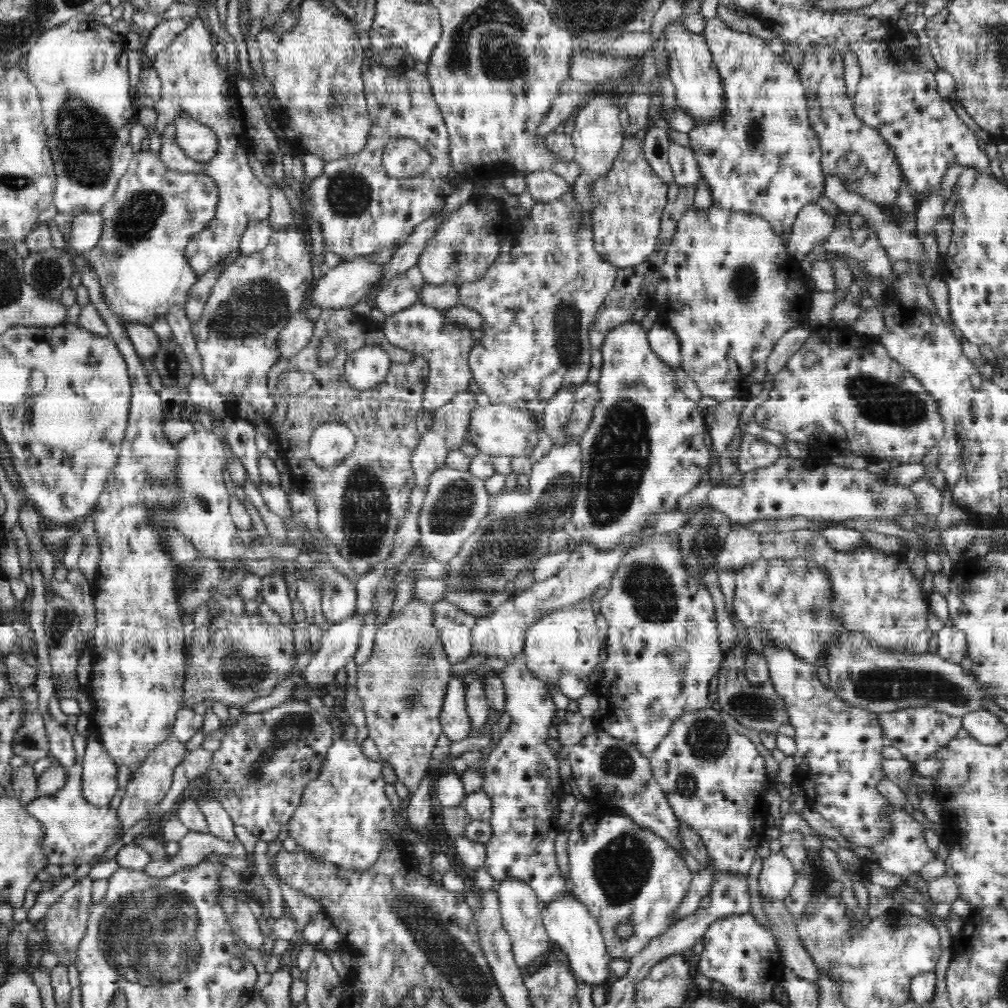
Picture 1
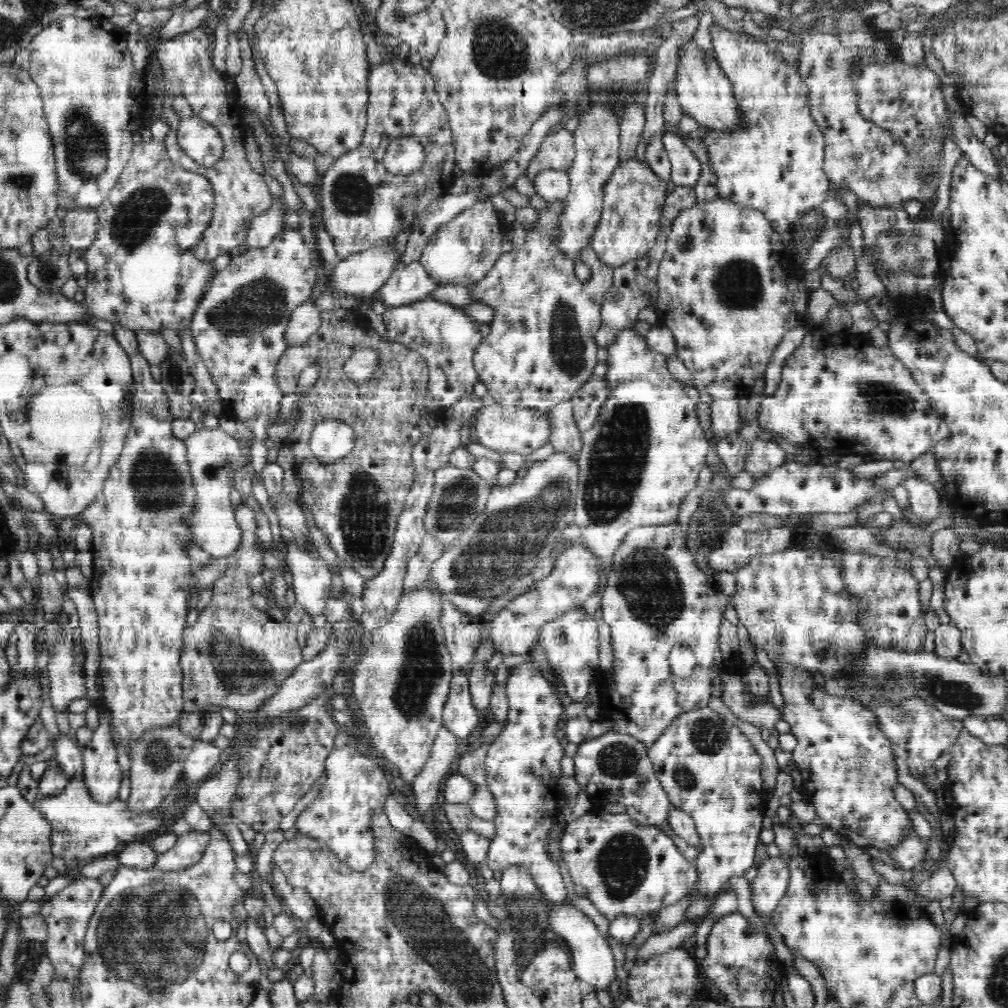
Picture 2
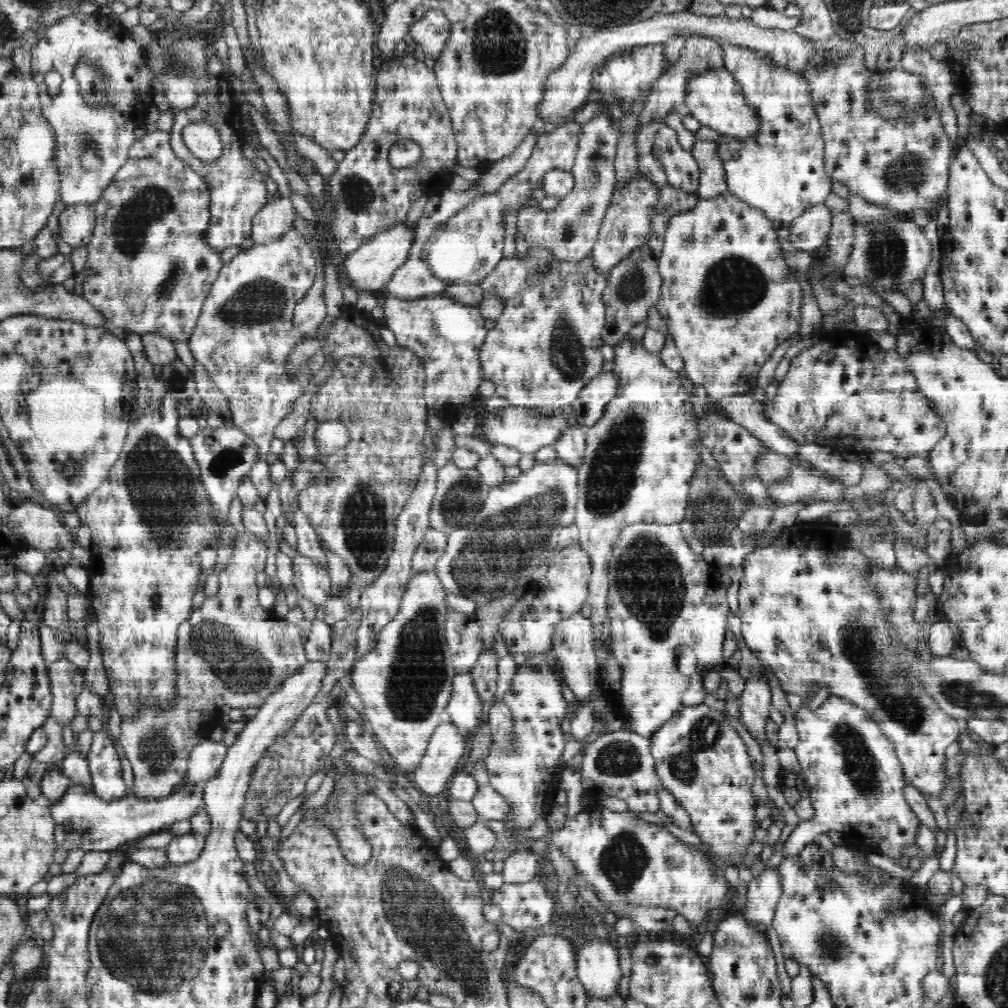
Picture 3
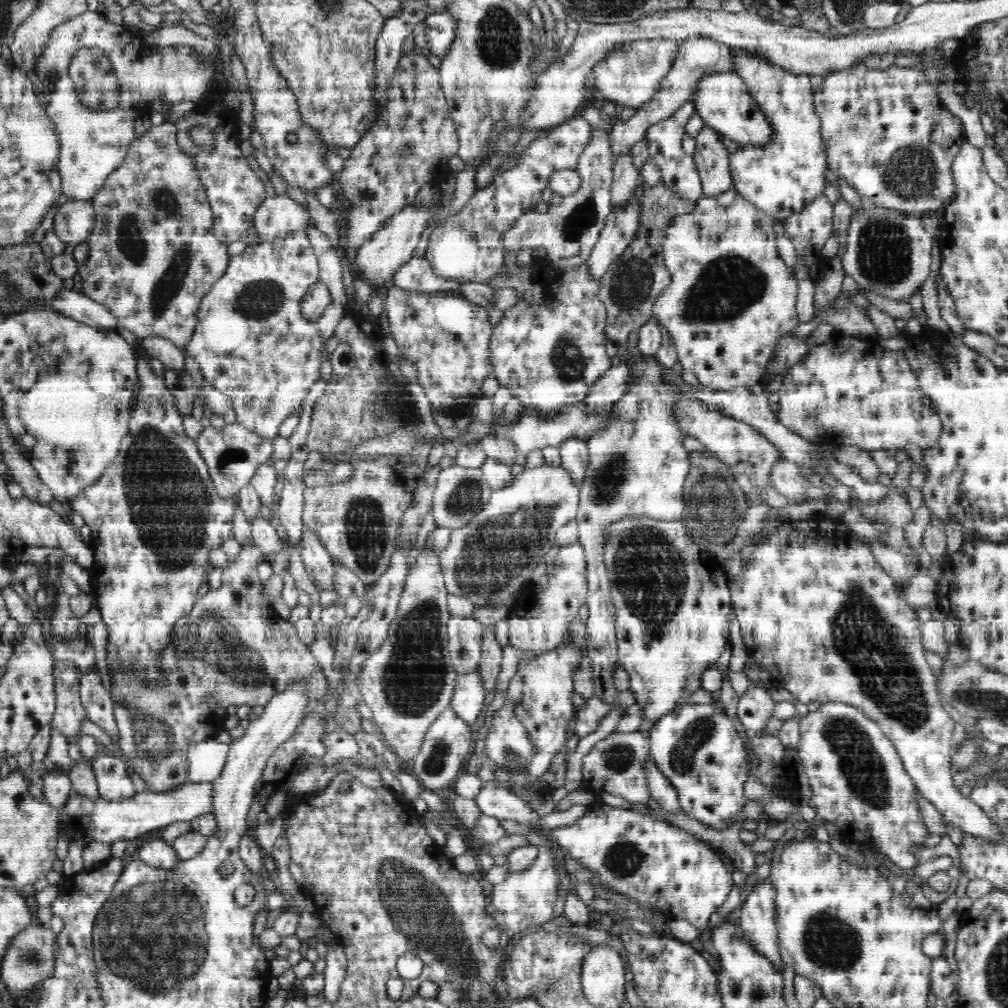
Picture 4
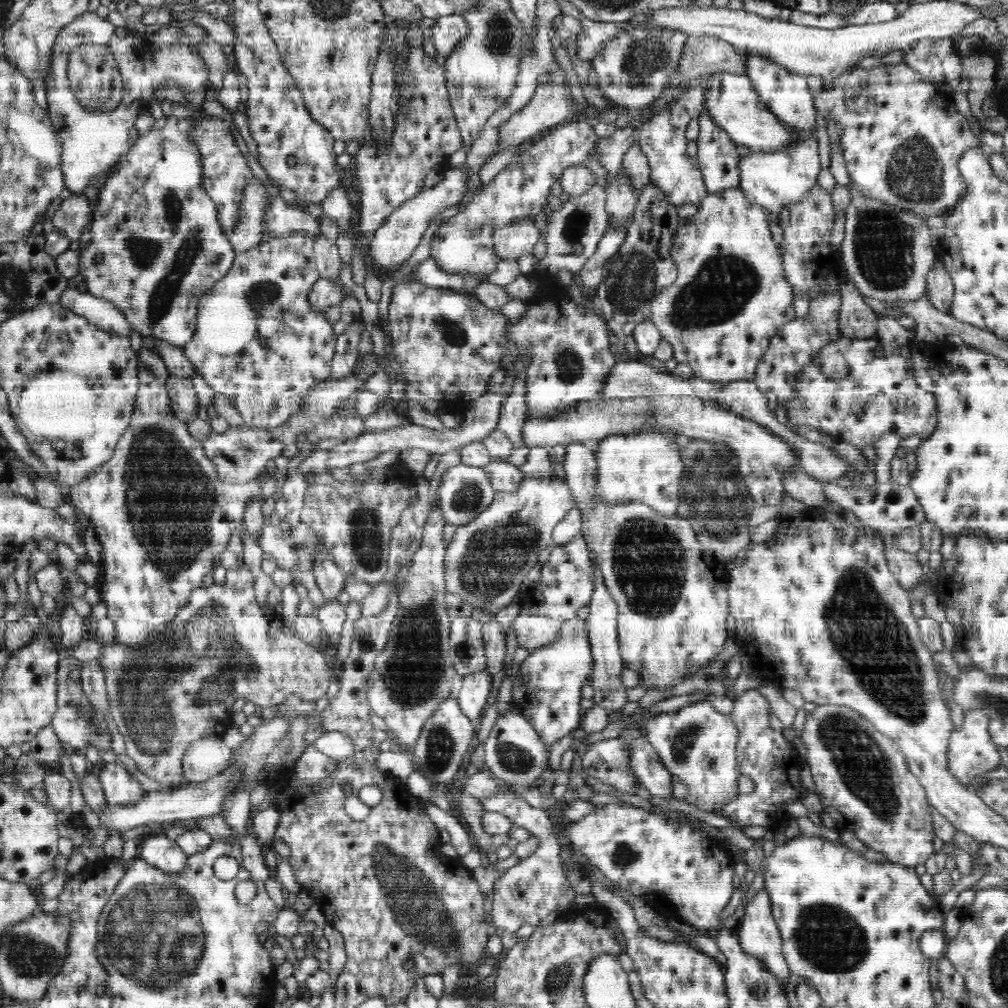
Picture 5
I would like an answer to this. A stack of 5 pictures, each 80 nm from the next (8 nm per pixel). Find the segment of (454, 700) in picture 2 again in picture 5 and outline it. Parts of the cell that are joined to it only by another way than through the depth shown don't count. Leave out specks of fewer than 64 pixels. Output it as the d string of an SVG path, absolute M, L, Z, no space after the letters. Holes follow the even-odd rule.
M484 670L458 679L455 696L462 714L470 720L476 720L484 714L492 690L491 678L492 676Z

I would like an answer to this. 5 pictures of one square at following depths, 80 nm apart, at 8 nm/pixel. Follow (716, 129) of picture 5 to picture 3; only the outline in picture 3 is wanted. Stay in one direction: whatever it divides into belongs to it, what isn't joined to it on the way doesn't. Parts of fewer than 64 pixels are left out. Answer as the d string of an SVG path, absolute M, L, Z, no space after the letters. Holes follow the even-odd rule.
M697 140L693 145L691 154L700 169L696 193L700 198L712 198L726 193L726 175L721 160L718 159L717 143Z

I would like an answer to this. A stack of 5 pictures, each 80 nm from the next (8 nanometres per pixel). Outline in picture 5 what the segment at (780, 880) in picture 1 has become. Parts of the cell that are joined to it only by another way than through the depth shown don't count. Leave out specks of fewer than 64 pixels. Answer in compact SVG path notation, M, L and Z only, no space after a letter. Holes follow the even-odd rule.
M765 889L756 894L752 900L748 900L745 906L745 914L740 919L740 923L735 931L740 941L740 947L742 947L748 955L752 955L760 960L766 966L766 969L781 981L780 985L782 985L782 988L785 990L785 986L788 984L788 978L790 978L792 974L782 952L783 940L781 939L779 928L775 923L775 918L772 915L770 904L771 900L769 899L769 894L765 892Z

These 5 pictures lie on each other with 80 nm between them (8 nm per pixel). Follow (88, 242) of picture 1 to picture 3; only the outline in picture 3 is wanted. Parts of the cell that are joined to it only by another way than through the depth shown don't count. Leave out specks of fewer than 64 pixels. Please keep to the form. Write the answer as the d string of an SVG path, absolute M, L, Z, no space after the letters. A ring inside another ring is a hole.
M72 204L66 206L59 216L61 240L73 248L86 246L95 229L96 215L94 204Z

